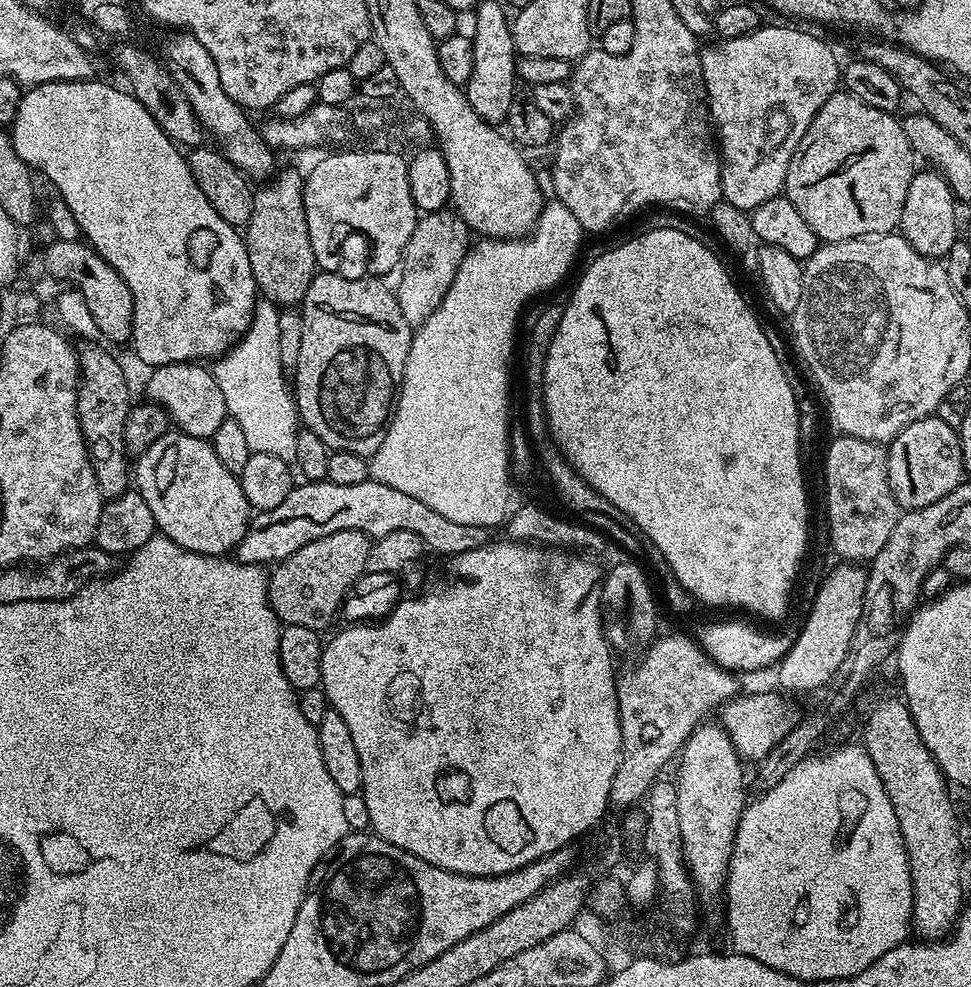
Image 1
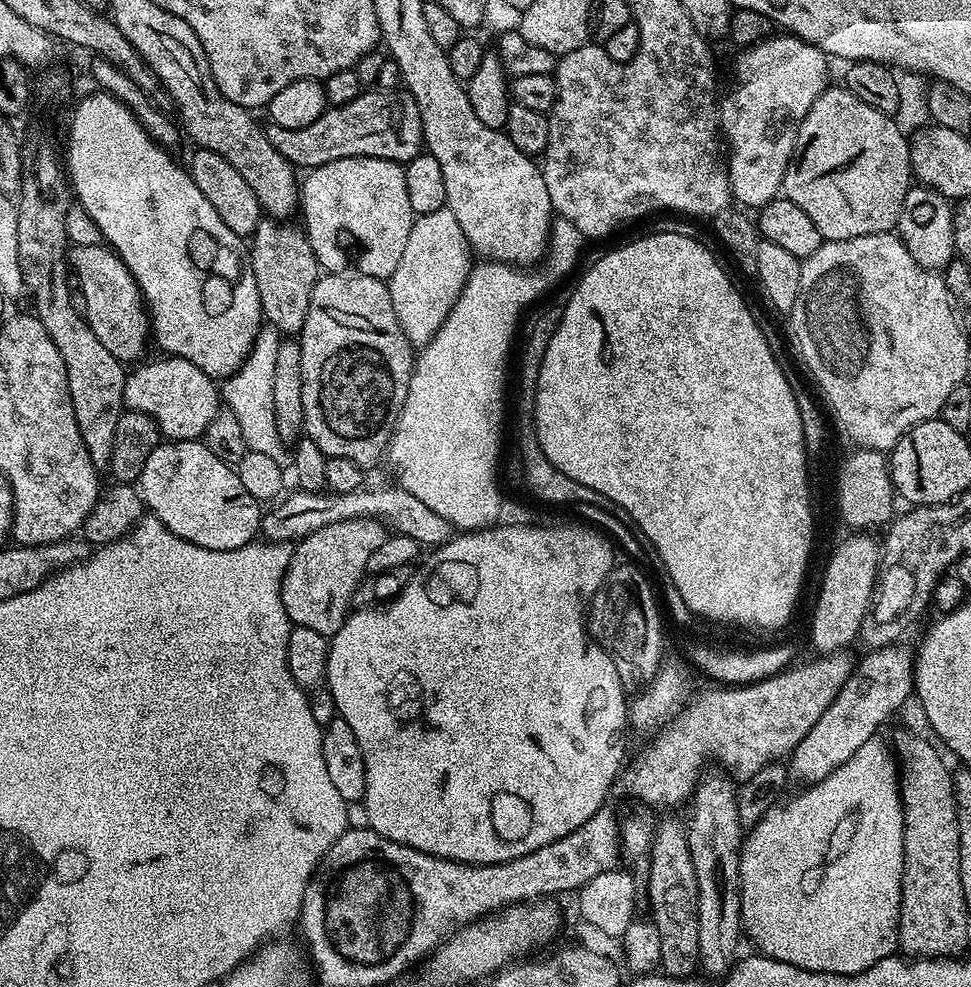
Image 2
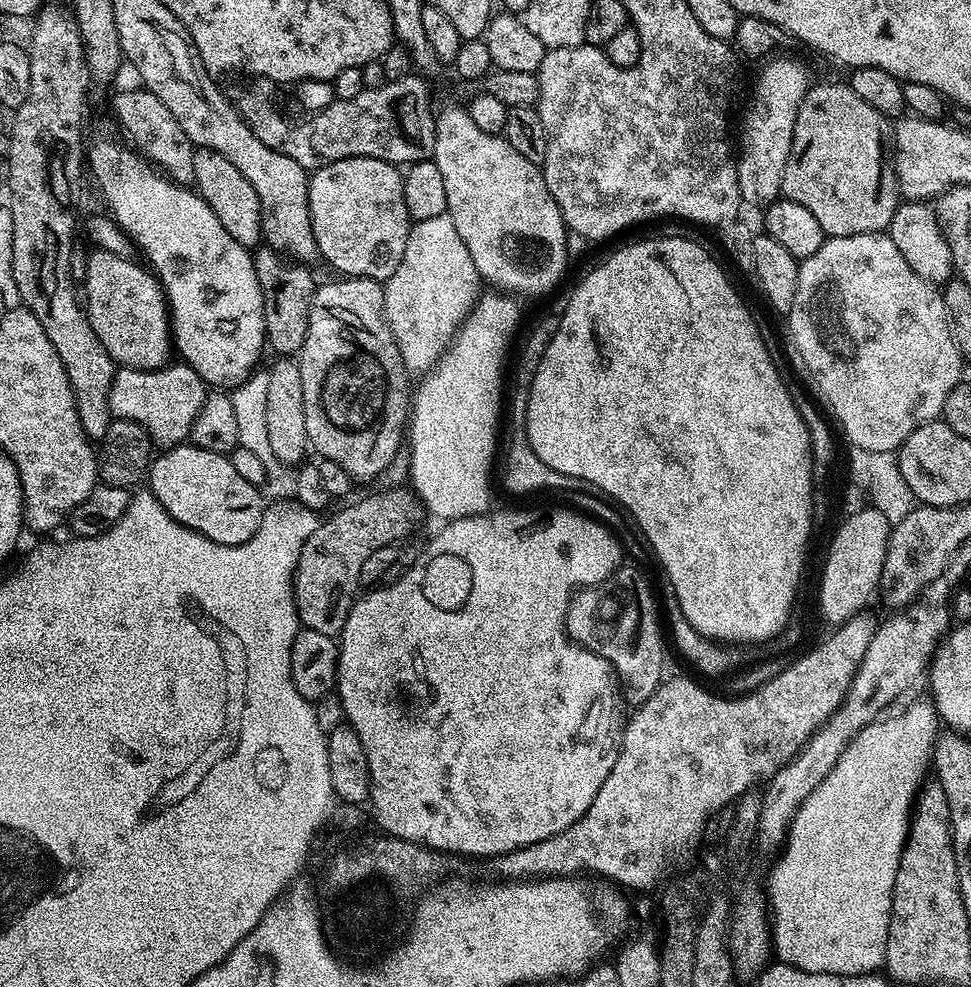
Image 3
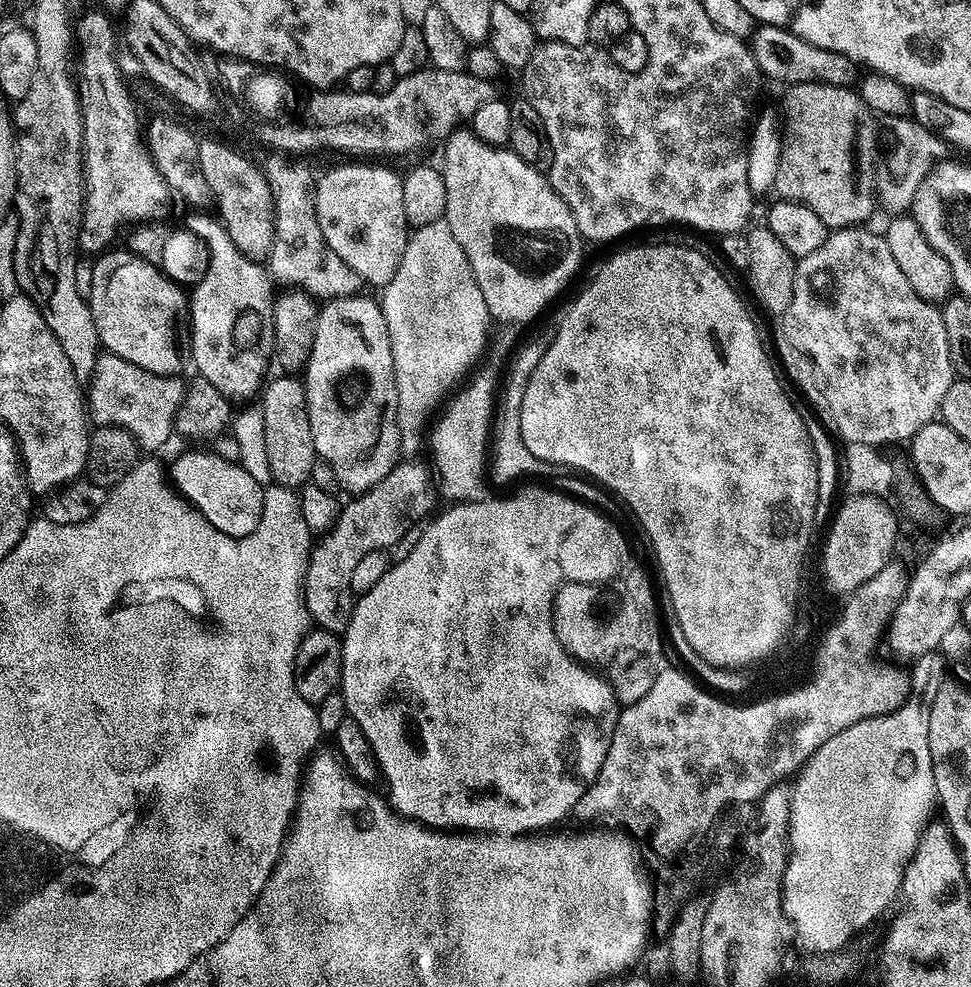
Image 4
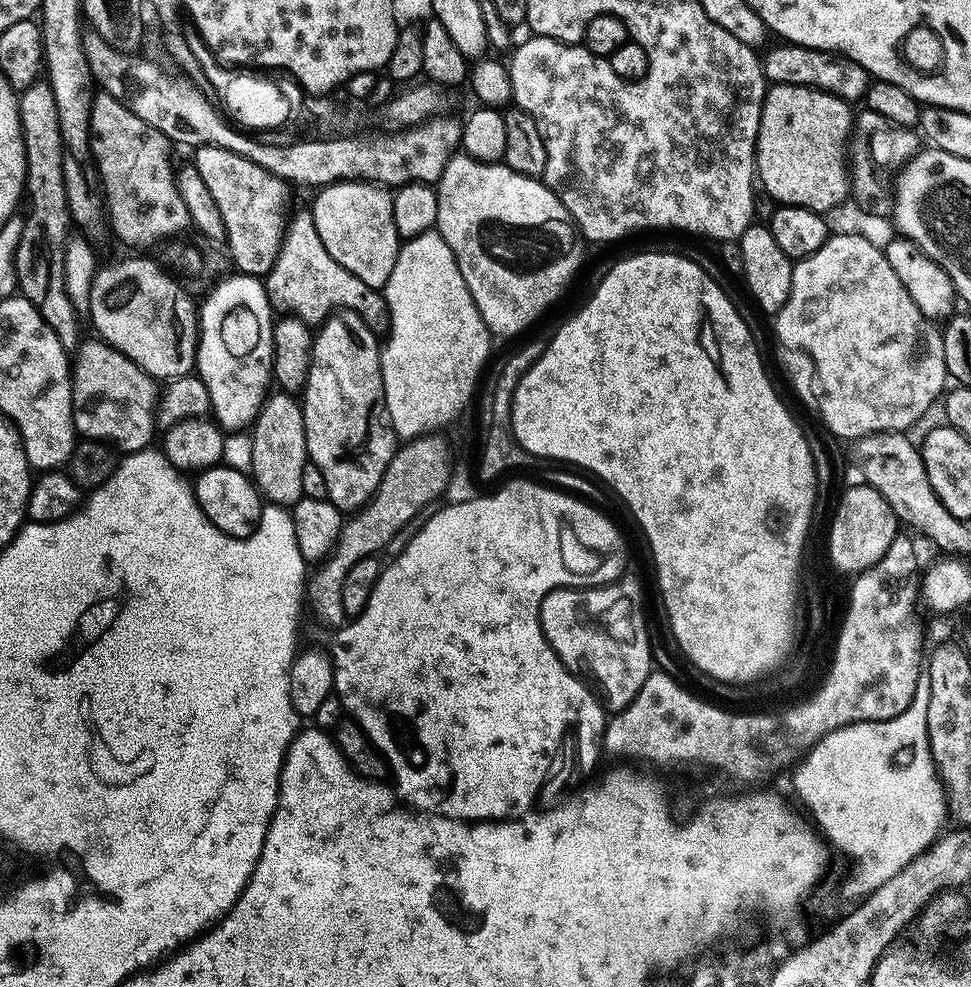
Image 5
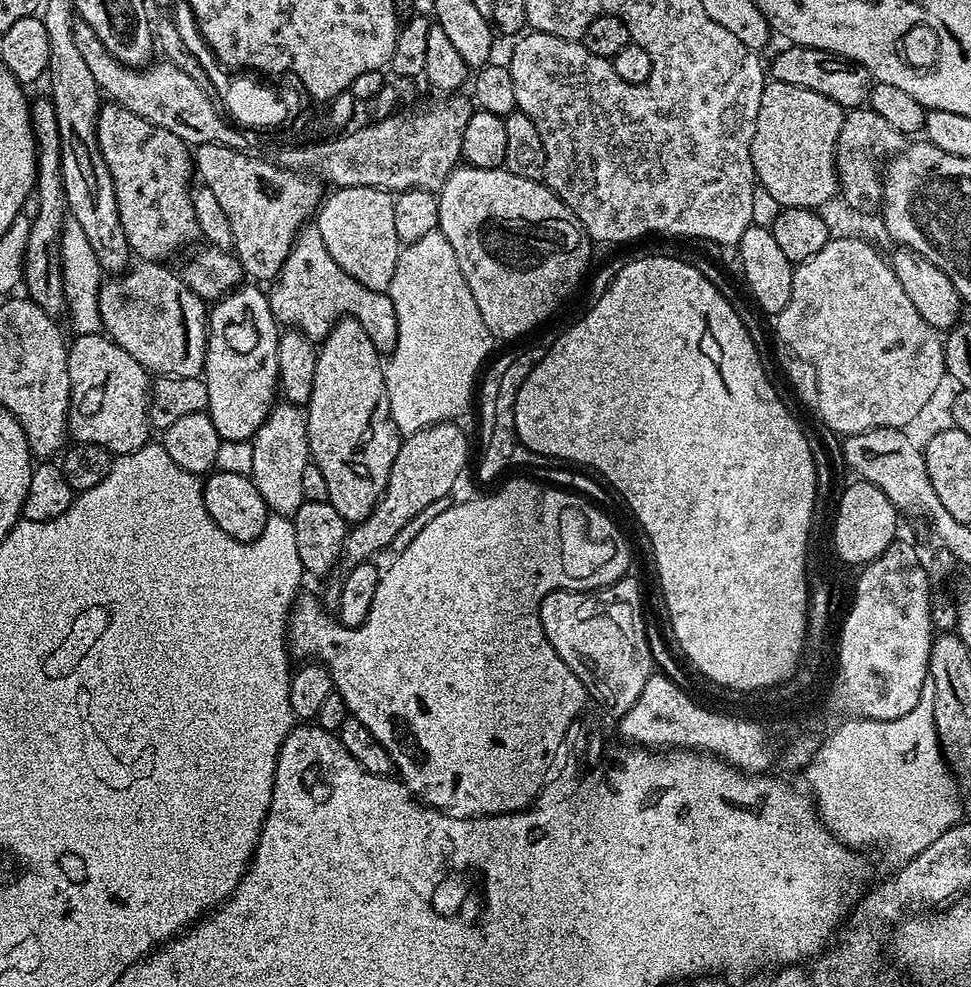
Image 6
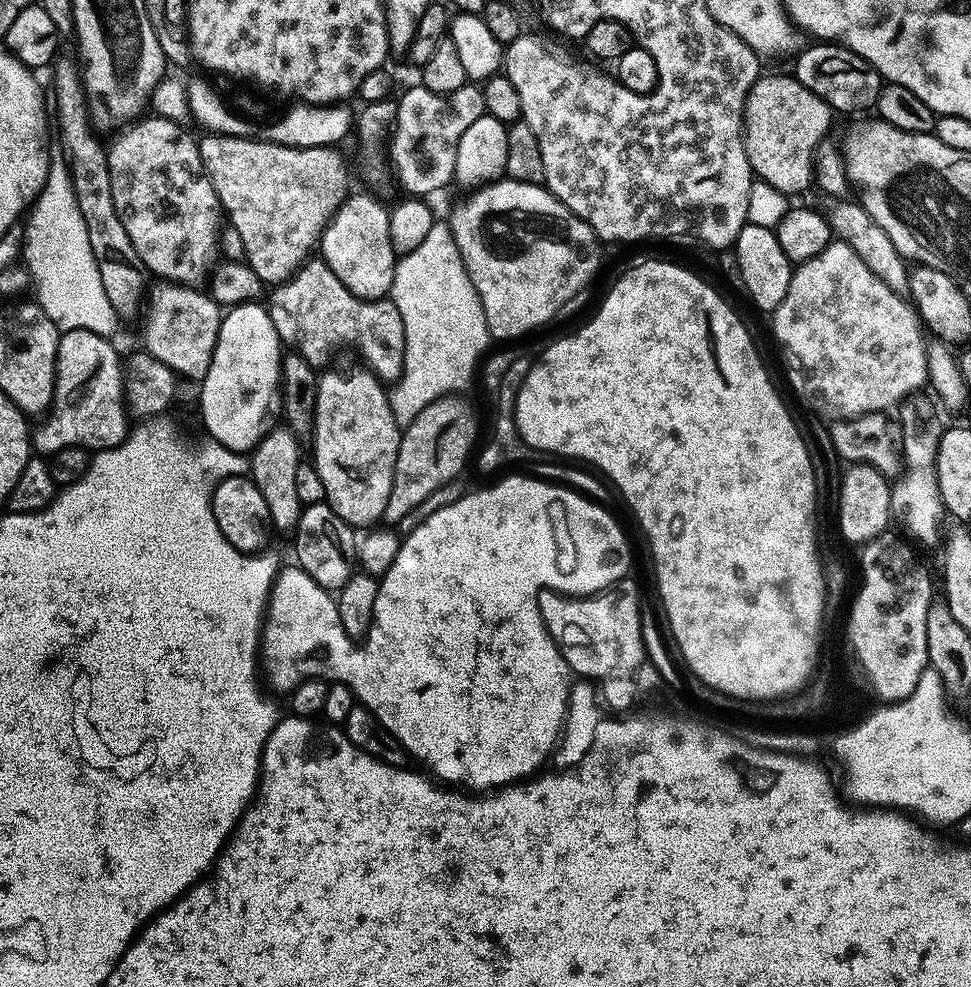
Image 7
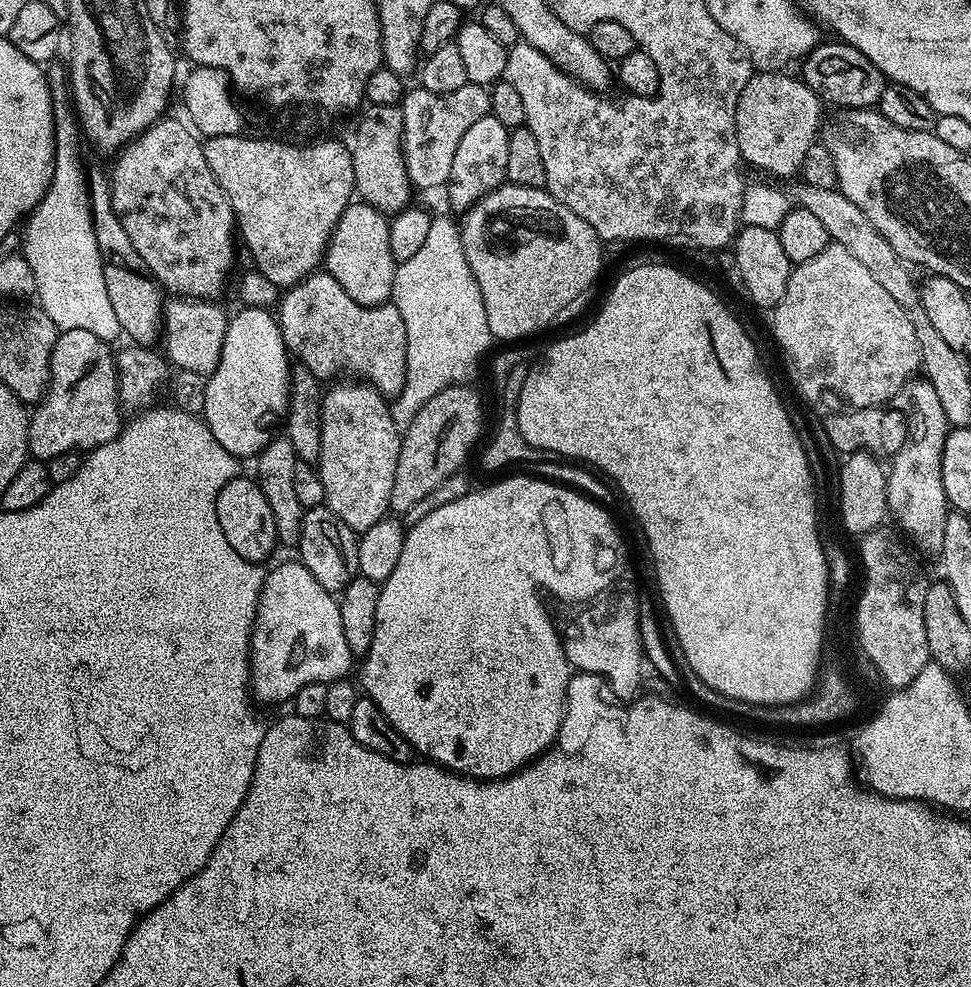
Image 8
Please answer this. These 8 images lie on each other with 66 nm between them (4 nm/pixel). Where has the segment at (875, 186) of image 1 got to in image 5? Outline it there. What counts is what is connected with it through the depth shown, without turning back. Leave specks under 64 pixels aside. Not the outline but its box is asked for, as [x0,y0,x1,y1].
[755,84,854,214]

